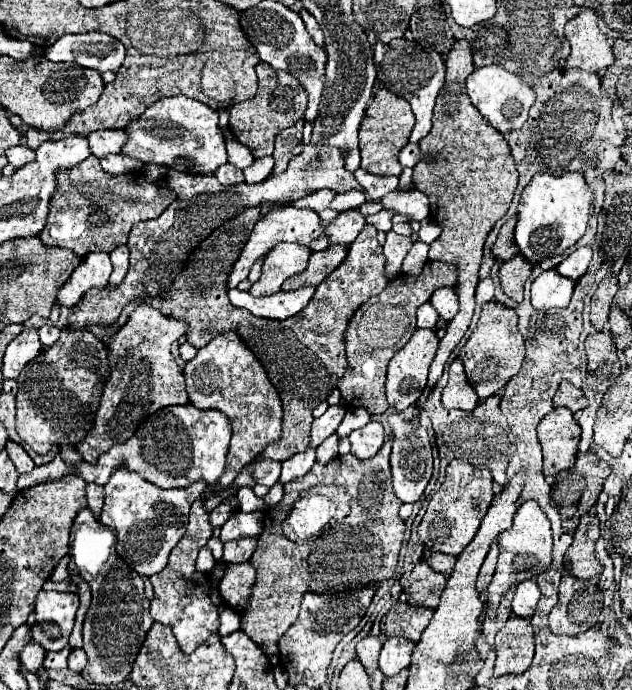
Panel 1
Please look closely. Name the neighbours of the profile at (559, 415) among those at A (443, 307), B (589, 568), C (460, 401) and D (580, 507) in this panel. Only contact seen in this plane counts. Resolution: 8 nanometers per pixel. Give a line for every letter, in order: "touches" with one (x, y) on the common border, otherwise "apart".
A: apart
B: apart
C: apart
D: touches (569, 467)

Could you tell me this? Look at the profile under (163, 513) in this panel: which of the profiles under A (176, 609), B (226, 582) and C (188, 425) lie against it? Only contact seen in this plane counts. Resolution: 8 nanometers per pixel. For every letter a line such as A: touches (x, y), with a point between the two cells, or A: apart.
A: touches (178, 540)
B: apart
C: touches (149, 481)

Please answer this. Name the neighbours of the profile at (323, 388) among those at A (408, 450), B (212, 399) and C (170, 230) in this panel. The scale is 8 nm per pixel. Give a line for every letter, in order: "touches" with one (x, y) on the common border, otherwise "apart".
A: apart
B: touches (266, 375)
C: touches (202, 241)

